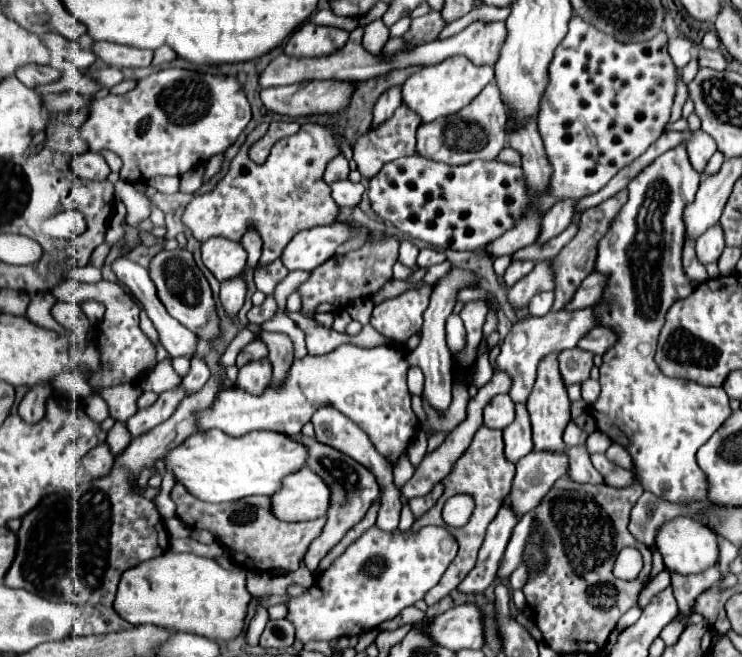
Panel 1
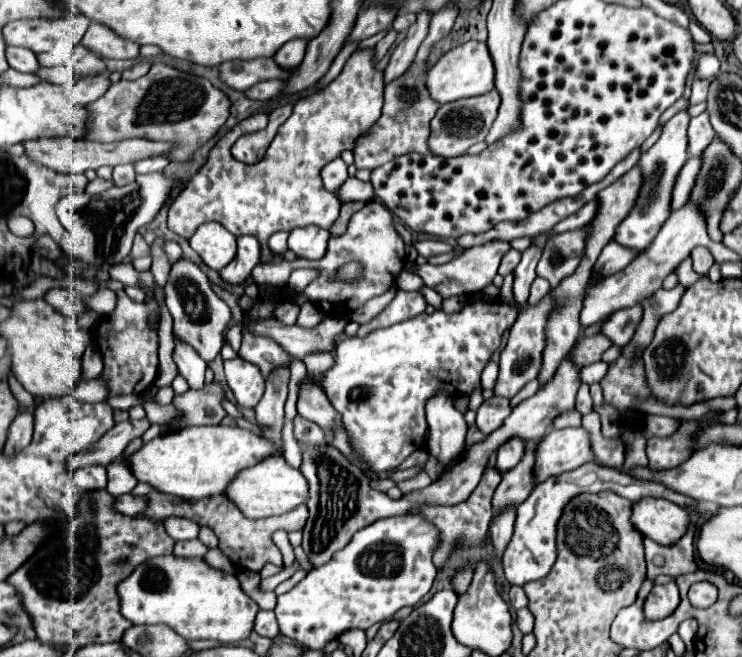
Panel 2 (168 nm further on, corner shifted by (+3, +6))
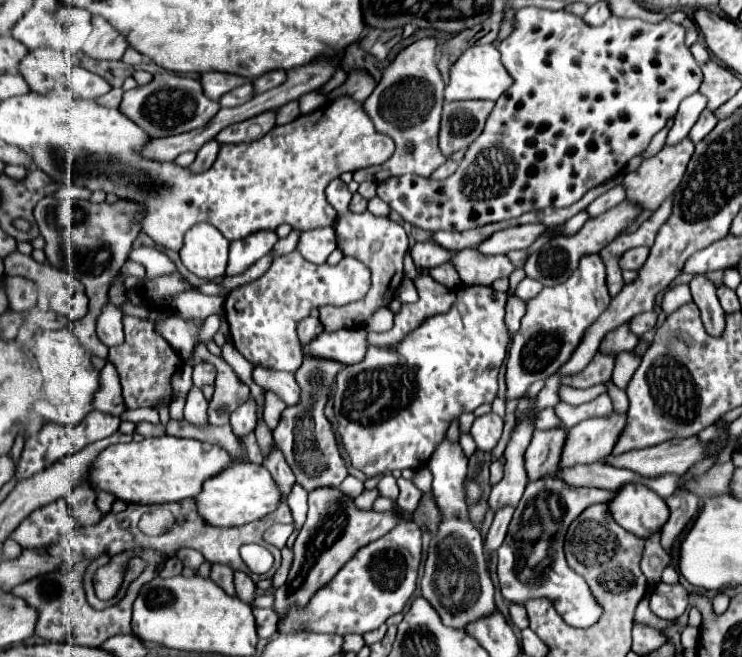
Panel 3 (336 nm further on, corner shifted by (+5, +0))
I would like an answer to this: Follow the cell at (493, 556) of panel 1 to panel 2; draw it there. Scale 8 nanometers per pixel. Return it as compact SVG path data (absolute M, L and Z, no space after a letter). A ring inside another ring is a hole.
M540 440L526 442L526 450L524 450L522 460L512 470L502 474L502 482L496 488L494 500L492 500L494 512L508 506L508 504L524 502L528 498L528 494L532 492L532 488L536 484L534 474L532 474L532 466L536 460L536 442L540 442Z

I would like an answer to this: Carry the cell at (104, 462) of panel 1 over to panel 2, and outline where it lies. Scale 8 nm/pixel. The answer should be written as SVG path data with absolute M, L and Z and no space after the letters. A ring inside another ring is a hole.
M88 466L74 472L74 484L78 492L86 490L102 490L106 488L106 468L104 466Z

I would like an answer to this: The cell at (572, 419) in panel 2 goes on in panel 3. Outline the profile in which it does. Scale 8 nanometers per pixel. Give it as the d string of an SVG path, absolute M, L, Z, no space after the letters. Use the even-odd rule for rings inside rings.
M544 408L538 418L536 418L536 428L538 430L552 430L552 428L562 428L562 420L556 416L554 408Z

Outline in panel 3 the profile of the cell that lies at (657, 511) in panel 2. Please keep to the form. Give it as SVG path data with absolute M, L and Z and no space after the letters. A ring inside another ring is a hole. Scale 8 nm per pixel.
M626 484L626 488L620 488L618 496L608 504L614 520L642 540L658 534L670 518L666 502L642 484Z

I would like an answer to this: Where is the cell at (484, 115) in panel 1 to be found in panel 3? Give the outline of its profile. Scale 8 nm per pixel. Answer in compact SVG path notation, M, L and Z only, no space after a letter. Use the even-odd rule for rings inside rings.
M466 100L444 104L438 146L444 156L452 156L458 150L466 150L482 132L494 100Z

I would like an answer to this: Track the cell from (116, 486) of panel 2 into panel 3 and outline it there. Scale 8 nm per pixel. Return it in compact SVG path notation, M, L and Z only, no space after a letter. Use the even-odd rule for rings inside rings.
M98 492L98 500L96 500L96 504L98 504L98 508L102 510L102 514L108 514L110 512L110 508L112 508L112 504L114 504L114 500L116 500L116 496L114 494L110 494L110 492Z

